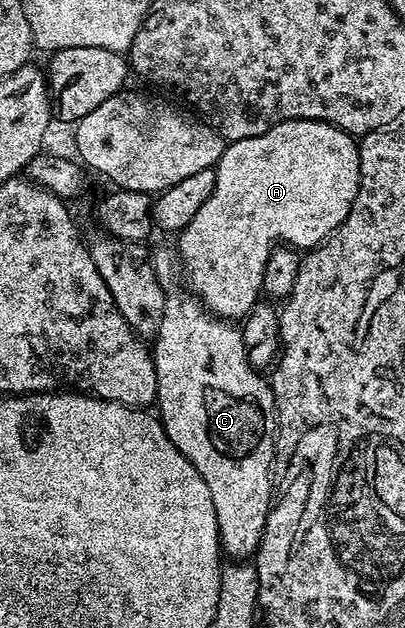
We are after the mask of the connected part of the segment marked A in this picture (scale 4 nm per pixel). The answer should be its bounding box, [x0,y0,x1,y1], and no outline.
[177,119,359,321]

